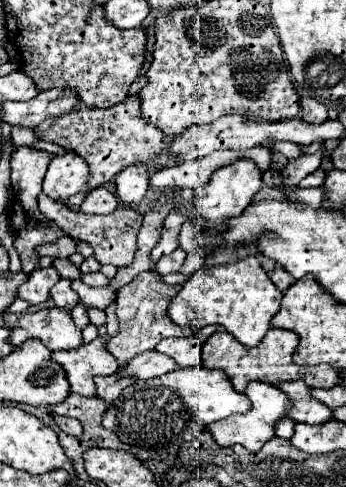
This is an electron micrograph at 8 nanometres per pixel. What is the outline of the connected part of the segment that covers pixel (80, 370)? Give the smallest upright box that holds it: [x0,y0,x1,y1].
[51,302,119,397]

